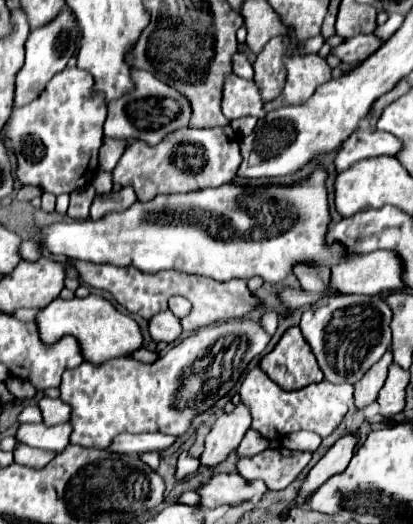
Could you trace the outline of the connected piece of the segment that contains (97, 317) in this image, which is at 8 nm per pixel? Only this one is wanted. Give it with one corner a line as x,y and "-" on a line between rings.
97,294
73,300
55,298
47,308
39,312
37,326
39,326
39,336
45,344
53,344
67,334
75,336
83,348
85,360
93,364
105,364
113,358
125,358
143,348
143,332
139,324
133,318
117,312
109,300

